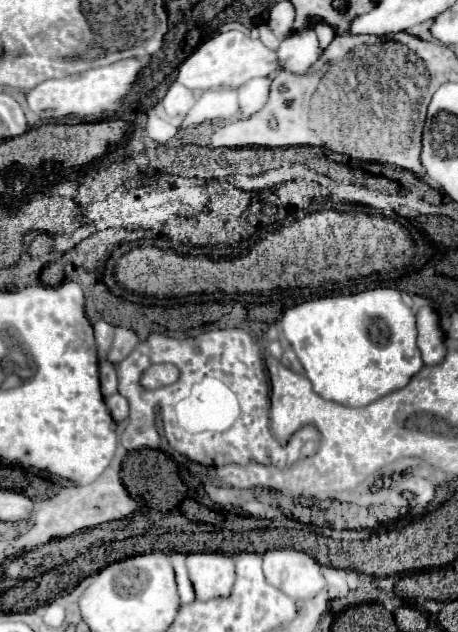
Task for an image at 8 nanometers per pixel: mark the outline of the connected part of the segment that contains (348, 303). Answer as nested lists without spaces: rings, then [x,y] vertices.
[[[376,287],[358,295],[306,301],[288,309],[280,323],[284,337],[304,365],[304,377],[312,381],[314,391],[344,407],[364,407],[396,389],[406,387],[412,375],[424,365],[416,347],[416,315],[402,303],[396,289]]]

